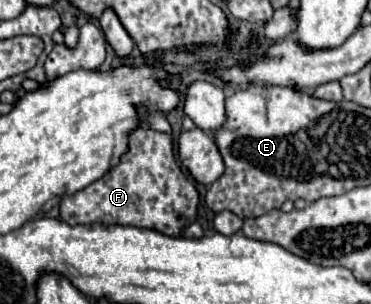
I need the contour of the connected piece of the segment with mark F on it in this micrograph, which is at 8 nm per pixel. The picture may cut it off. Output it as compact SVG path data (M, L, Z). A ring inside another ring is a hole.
M142 127L140 131L132 133L130 151L124 155L118 167L108 171L102 179L94 181L86 189L74 195L64 195L60 203L60 217L68 225L132 225L180 237L198 217L198 191L176 163L172 137Z

